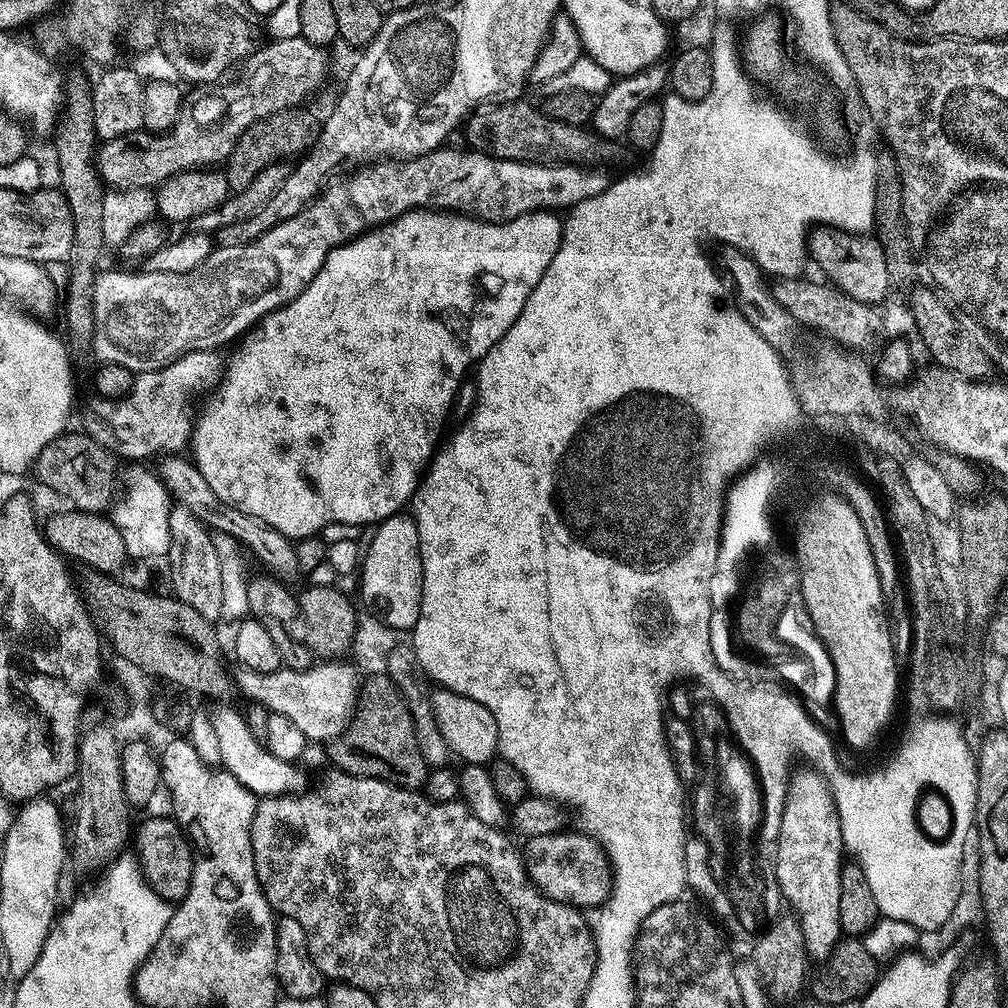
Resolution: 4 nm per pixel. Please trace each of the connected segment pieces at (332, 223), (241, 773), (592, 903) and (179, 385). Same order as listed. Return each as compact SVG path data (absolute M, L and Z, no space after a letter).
M448 147L433 148L424 156L413 156L411 160L373 162L351 174L341 175L333 179L312 203L307 204L298 214L294 214L294 218L286 218L286 222L262 234L260 241L263 249L276 256L284 271L284 293L291 300L294 299L296 293L301 292L316 277L318 270L322 270L326 258L335 248L347 244L349 240L355 240L371 229L379 228L381 224L387 224L389 220L395 220L403 212L451 210L457 214L467 214L477 220L502 224L505 220L513 220L527 212L566 210L566 202L562 202L564 186L554 184L556 182L554 170L546 170L546 164L498 160L483 150L467 150L468 152L460 153Z
M220 706L216 713L211 713L210 732L216 735L216 748L220 751L223 771L234 774L246 790L250 790L258 798L269 796L286 796L305 791L304 772L295 763L274 758L270 750L248 729L248 724L232 709L232 706Z
M579 830L533 836L536 844L536 876L531 881L544 895L559 904L591 910L599 908L612 895L612 870L608 855L593 836Z
M211 348L191 352L167 368L139 373L130 394L121 400L92 398L84 412L83 431L104 448L112 449L117 457L132 460L128 462L144 462L147 456L159 457L187 449L194 427L192 403L196 392L207 393L219 385L226 367L225 357L220 355Z

